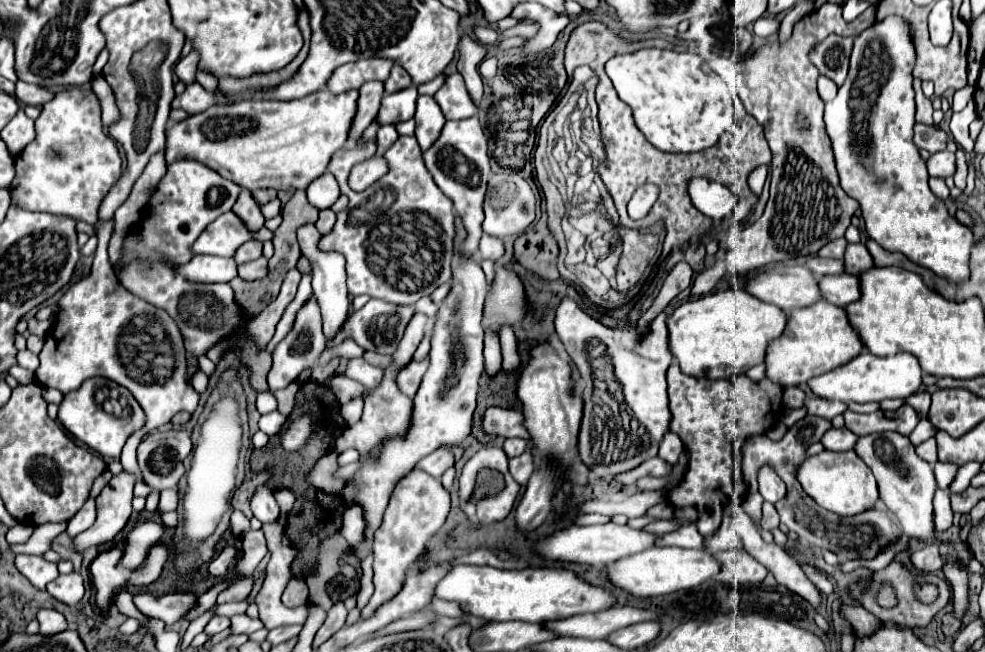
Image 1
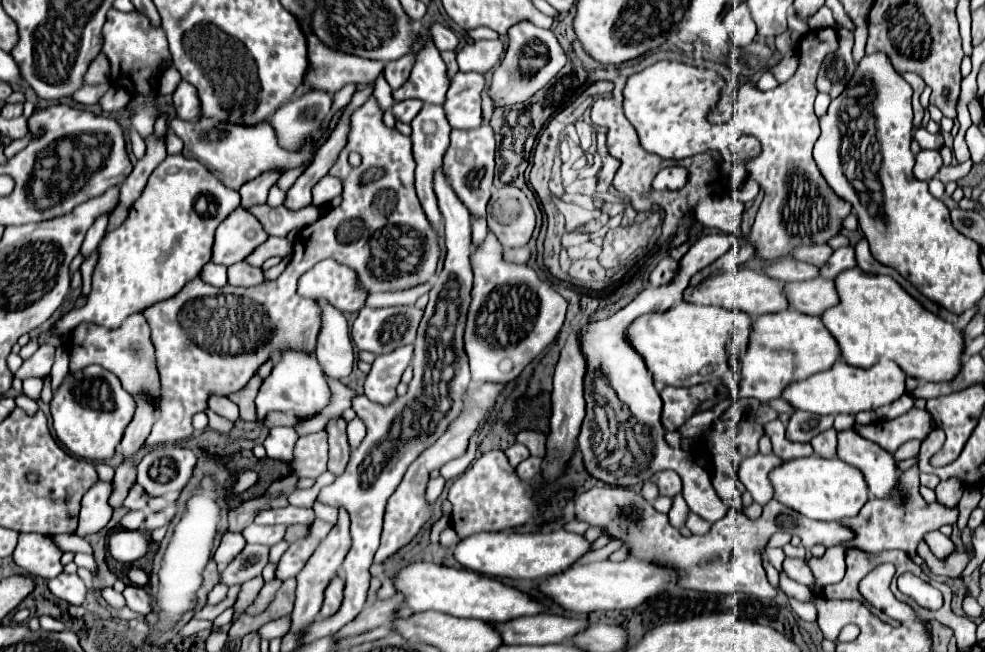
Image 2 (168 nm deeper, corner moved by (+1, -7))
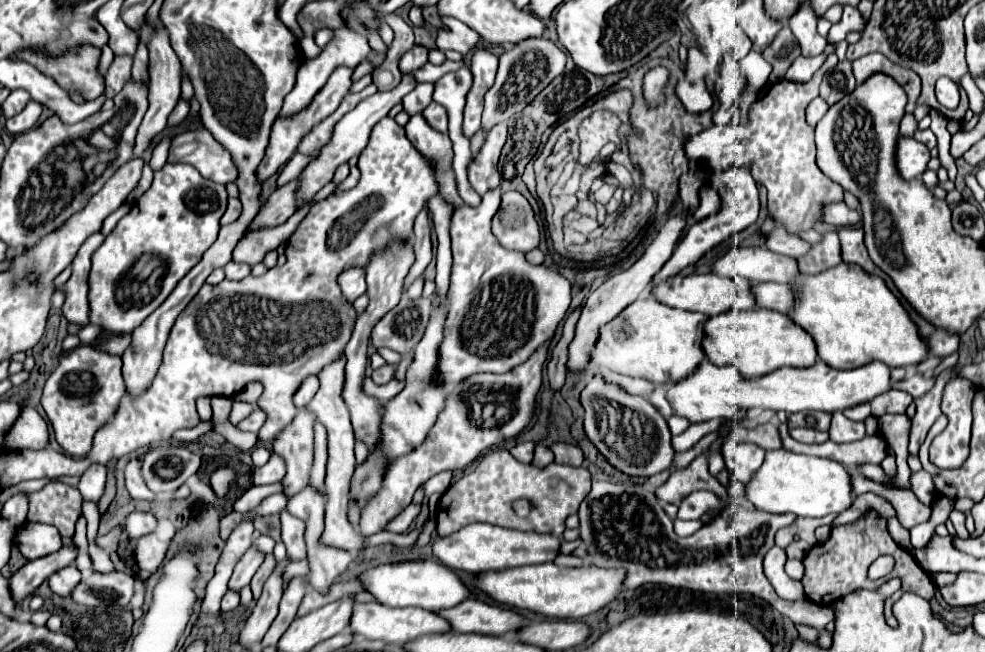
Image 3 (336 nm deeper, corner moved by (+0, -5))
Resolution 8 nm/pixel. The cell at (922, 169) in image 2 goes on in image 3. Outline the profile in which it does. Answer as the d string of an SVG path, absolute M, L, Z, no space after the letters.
M899 136L897 148L895 148L895 166L903 180L913 180L913 178L921 176L923 170L927 170L929 158L931 158L931 154L929 154L927 146L923 146L915 138Z

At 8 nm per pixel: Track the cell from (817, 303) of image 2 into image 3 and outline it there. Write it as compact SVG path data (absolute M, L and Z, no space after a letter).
M771 282L755 284L751 288L751 294L753 294L757 308L775 310L781 314L787 314L791 310L791 304L795 304L793 292L795 290L791 290L789 284L775 284L775 282L773 284Z

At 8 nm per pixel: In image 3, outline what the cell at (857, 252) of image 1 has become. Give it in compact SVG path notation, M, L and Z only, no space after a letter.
M835 232L823 234L821 240L811 244L811 250L797 260L799 272L803 274L819 274L831 266L837 266L839 262L839 238Z

